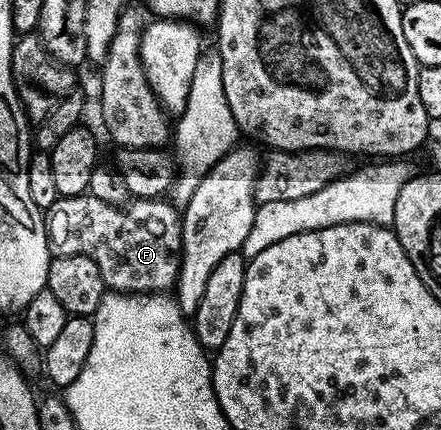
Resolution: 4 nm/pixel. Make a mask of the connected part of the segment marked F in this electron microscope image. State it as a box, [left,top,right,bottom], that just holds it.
[44,195,182,292]

